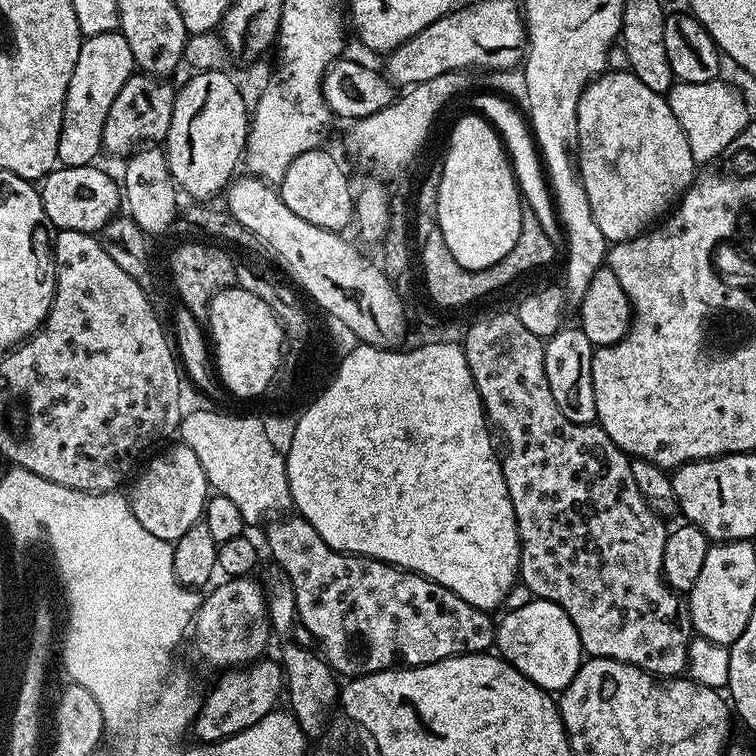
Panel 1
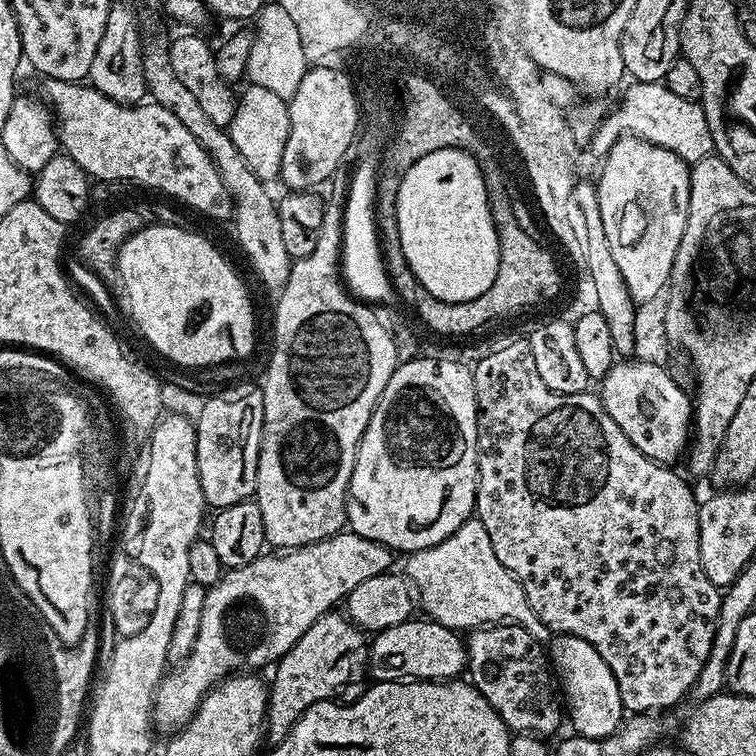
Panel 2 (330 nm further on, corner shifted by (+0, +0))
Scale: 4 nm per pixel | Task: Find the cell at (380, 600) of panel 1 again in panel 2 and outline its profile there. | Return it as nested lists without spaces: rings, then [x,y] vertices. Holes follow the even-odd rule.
[[[501,622],[471,629],[466,636],[466,647],[470,682],[494,706],[509,733],[548,738],[551,732],[559,730],[562,704],[545,645],[530,638],[522,625]]]

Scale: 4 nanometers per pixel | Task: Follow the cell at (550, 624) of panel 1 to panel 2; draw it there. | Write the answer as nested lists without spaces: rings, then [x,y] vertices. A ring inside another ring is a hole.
[[[553,635],[550,641],[550,667],[558,677],[558,688],[566,705],[566,716],[572,719],[571,731],[577,736],[604,740],[614,734],[622,723],[618,682],[602,662],[598,650],[582,638]]]

